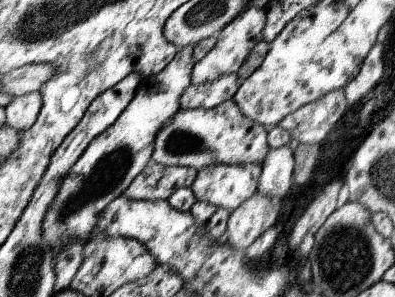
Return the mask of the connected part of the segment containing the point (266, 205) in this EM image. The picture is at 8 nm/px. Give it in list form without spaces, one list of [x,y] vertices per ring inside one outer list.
[[[254,193],[231,212],[223,239],[232,248],[245,250],[278,220],[280,204],[278,198]]]

